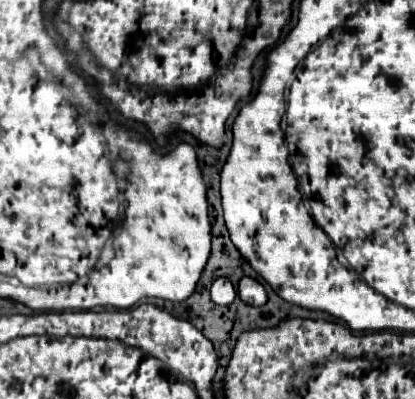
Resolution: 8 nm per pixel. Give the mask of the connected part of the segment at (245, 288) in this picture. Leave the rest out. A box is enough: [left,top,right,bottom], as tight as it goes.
[239,276,267,306]

